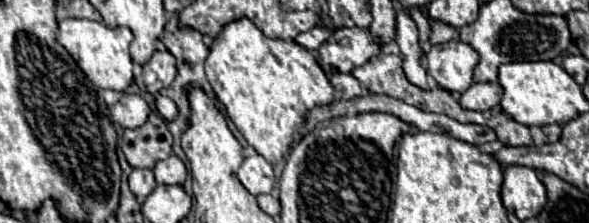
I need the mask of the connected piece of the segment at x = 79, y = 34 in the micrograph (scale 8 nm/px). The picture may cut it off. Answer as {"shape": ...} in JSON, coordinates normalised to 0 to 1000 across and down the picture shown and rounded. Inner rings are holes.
{"shape":[[[112,76],[109,94],[102,94],[98,184],[126,256],[132,300],[163,390],[214,408],[224,381],[224,256],[221,256],[224,139],[217,121],[183,121],[156,85]]]}

